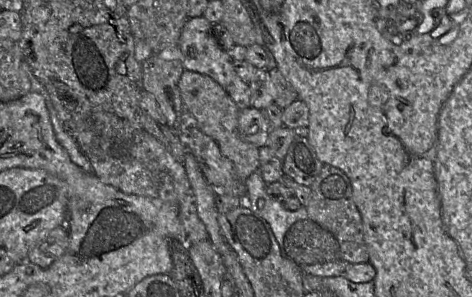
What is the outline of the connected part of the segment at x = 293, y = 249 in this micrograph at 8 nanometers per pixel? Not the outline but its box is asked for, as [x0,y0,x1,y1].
[285,220,340,265]

